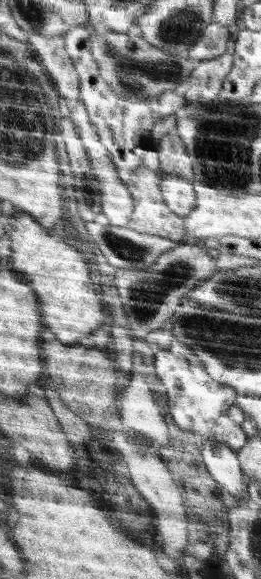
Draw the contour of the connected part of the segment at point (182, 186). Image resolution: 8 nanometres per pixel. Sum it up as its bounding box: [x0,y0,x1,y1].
[162,175,196,216]

